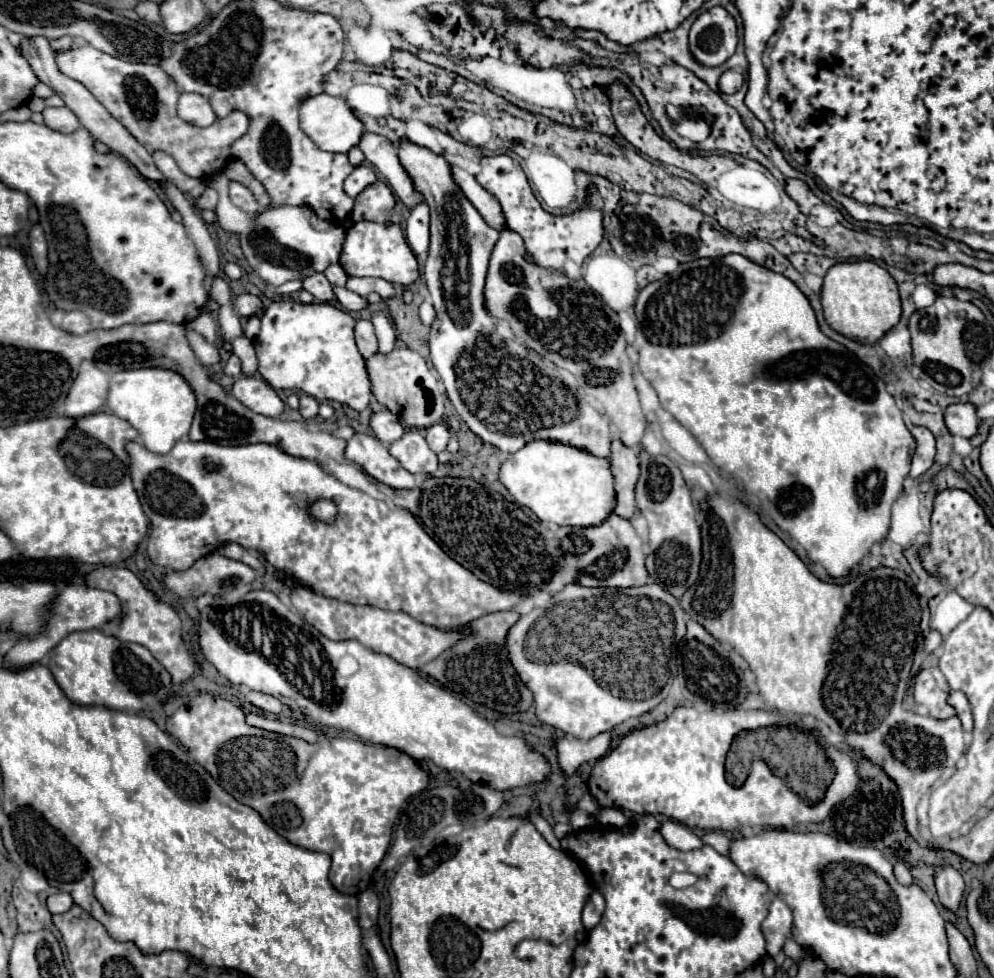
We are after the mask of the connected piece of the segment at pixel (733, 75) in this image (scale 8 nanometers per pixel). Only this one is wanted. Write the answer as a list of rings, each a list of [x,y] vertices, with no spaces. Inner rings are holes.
[[[728,69],[728,71],[724,71],[724,73],[722,73],[718,87],[720,87],[720,91],[722,91],[722,93],[732,95],[732,93],[736,93],[736,91],[742,87],[742,83],[744,83],[744,75],[742,75],[742,73],[738,73],[738,71]]]

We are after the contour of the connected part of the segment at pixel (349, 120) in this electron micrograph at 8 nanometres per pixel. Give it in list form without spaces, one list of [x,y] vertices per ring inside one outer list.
[[[326,93],[310,97],[302,103],[300,127],[320,149],[332,151],[332,153],[348,153],[352,147],[358,147],[358,141],[366,131],[362,121],[354,115],[354,111],[348,107],[348,103],[342,97],[332,97]]]

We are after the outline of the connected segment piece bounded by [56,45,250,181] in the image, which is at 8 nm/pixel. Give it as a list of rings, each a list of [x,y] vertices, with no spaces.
[[[82,45],[76,49],[56,53],[58,71],[66,77],[82,83],[104,107],[118,119],[150,153],[160,149],[168,153],[182,173],[194,179],[210,179],[212,175],[226,169],[232,161],[232,143],[246,135],[250,119],[242,111],[232,111],[224,119],[216,119],[210,127],[196,127],[182,121],[176,113],[178,87],[174,79],[160,65],[128,63],[94,49],[92,45]]]

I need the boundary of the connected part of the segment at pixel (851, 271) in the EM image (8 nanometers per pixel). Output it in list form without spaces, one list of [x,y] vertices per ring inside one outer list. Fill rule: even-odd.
[[[846,261],[832,265],[824,277],[820,299],[830,329],[856,343],[876,343],[900,321],[902,313],[896,281],[874,261]]]

